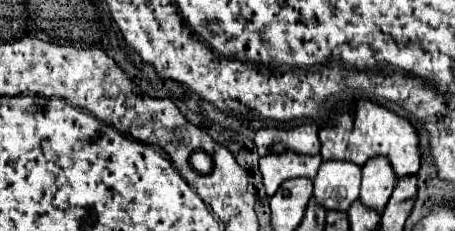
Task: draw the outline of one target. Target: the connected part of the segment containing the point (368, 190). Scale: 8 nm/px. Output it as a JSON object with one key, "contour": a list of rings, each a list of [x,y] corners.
{"contour":[[[370,160],[370,164],[362,168],[360,202],[370,210],[382,212],[396,186],[394,182],[394,172],[390,172],[390,164],[386,164],[386,160]]]}

